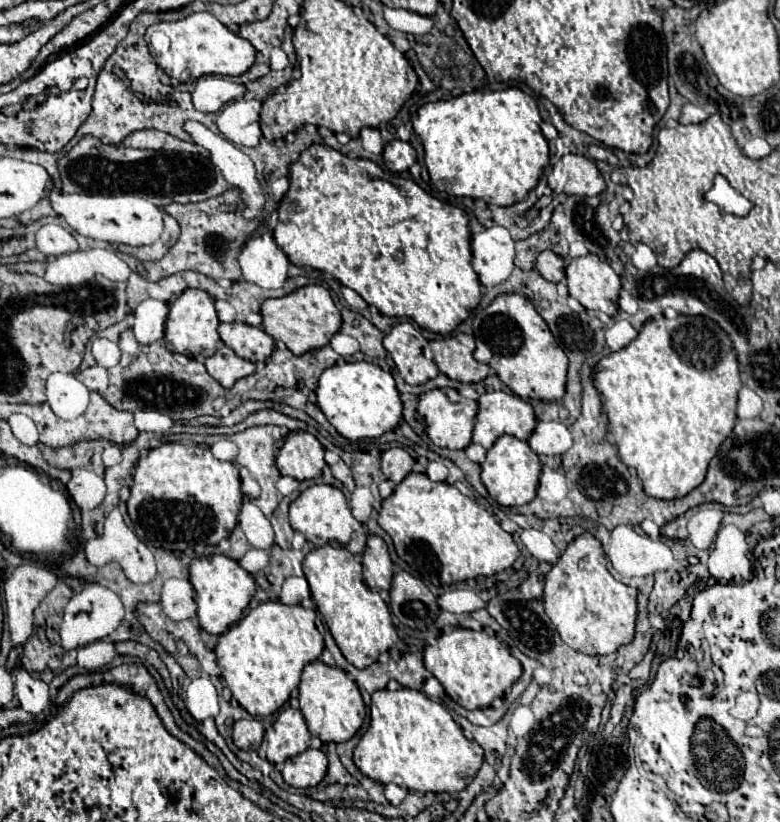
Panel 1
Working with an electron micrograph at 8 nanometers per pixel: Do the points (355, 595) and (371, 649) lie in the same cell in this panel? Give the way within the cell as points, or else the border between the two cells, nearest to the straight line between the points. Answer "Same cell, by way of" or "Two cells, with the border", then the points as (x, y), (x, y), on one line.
Same cell, by way of (369, 622)

